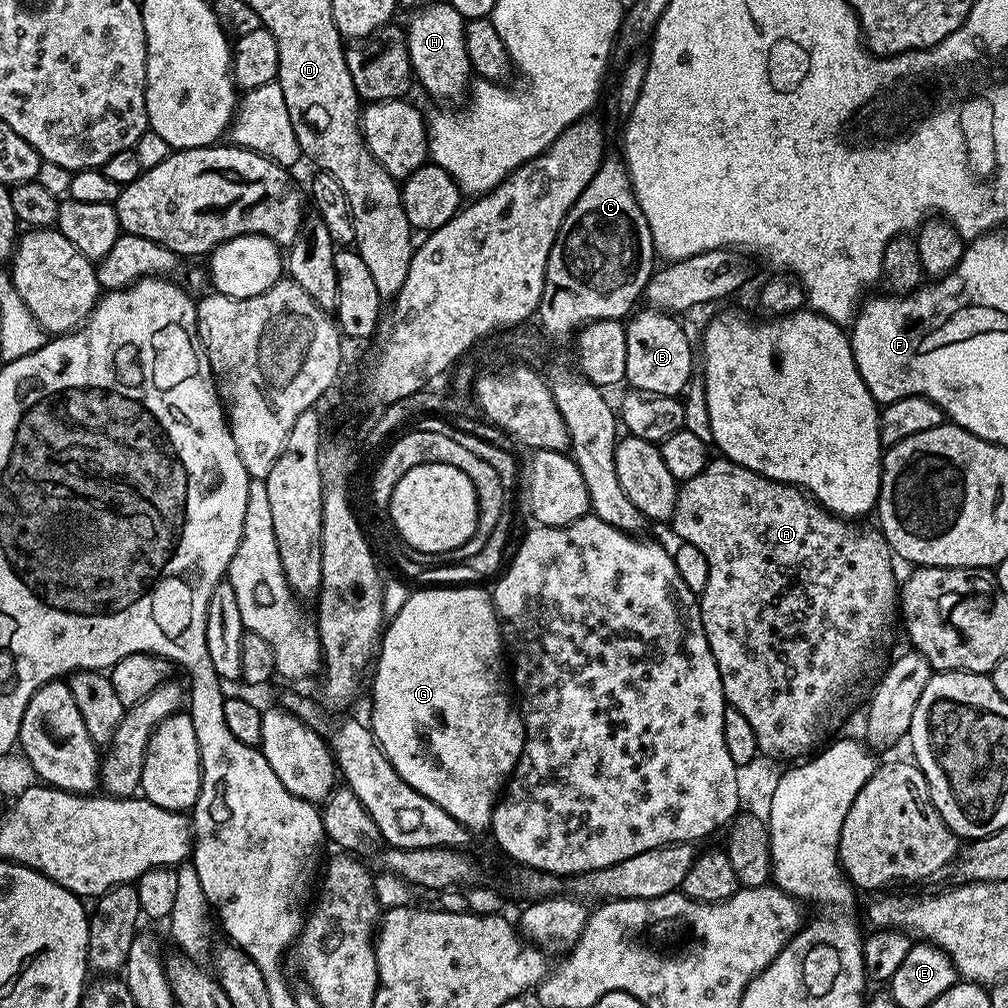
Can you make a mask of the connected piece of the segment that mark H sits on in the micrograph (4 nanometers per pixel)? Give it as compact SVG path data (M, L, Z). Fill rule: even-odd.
M446 2L425 3L423 8L415 9L409 16L412 17L406 23L406 39L415 83L421 84L436 100L456 100L460 95L463 97L469 91L474 76L472 63L466 54L466 17L458 14L458 10Z

